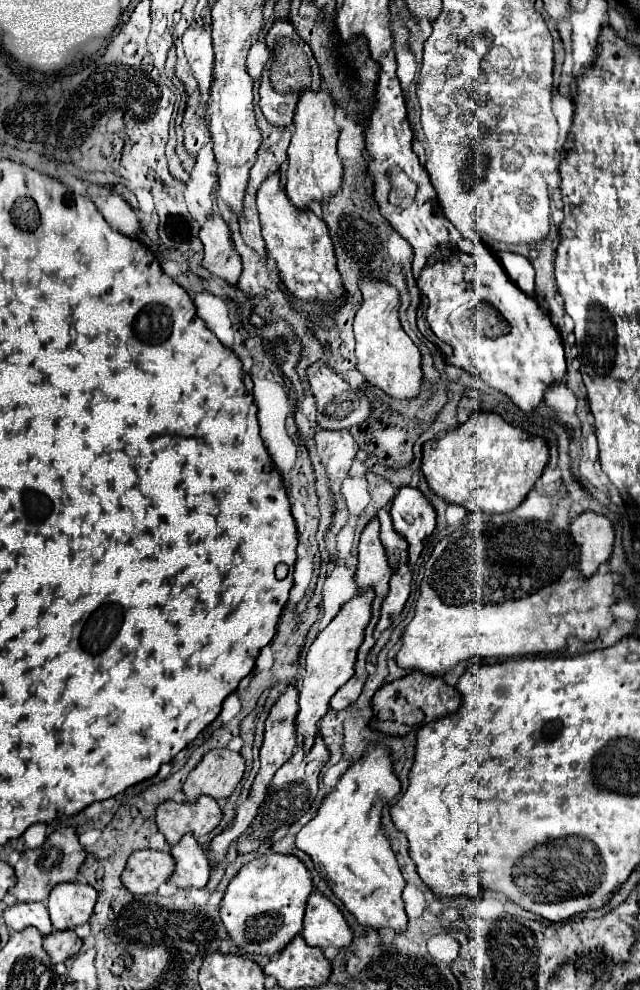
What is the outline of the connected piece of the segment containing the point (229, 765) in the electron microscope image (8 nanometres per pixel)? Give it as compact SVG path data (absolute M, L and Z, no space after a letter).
M211 749L203 755L197 767L183 783L185 801L195 801L199 795L213 799L225 799L233 793L245 771L245 759L241 753L229 749Z

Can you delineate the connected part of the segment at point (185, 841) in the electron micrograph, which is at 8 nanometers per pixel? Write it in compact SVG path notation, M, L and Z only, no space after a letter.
M185 833L177 845L171 847L175 871L171 883L179 887L205 887L209 881L209 863L205 851L191 833Z

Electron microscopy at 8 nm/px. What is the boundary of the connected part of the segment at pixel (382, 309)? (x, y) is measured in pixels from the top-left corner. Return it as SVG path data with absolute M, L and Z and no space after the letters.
M361 279L359 283L363 303L355 315L353 333L355 333L355 355L357 355L357 371L365 377L365 381L389 397L395 399L413 399L419 395L421 389L421 353L415 343L403 331L397 309L399 309L399 293L395 287L375 281L375 279Z

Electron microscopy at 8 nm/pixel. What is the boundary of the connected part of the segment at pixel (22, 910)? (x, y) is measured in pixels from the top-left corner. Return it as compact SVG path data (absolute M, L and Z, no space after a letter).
M17 903L3 911L3 919L13 931L21 931L29 925L37 927L43 935L49 935L53 931L45 903Z

